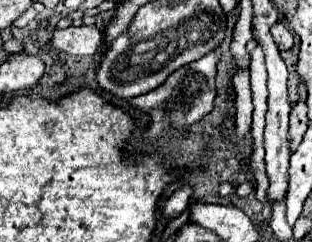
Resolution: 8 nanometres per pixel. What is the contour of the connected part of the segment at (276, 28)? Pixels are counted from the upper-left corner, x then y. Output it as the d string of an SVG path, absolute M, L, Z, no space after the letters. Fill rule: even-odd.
M276 22L270 28L270 34L272 34L272 38L274 38L274 42L276 42L276 46L280 50L290 50L294 46L294 36L292 36L292 32L282 22Z

